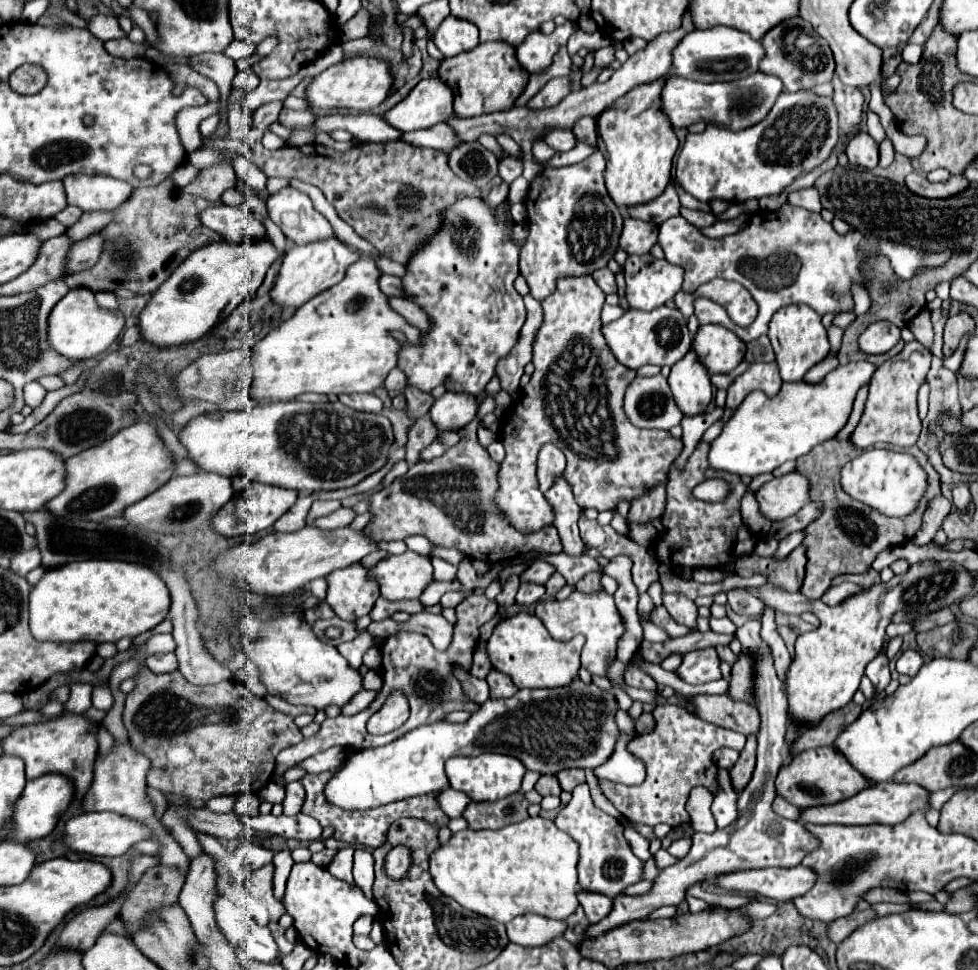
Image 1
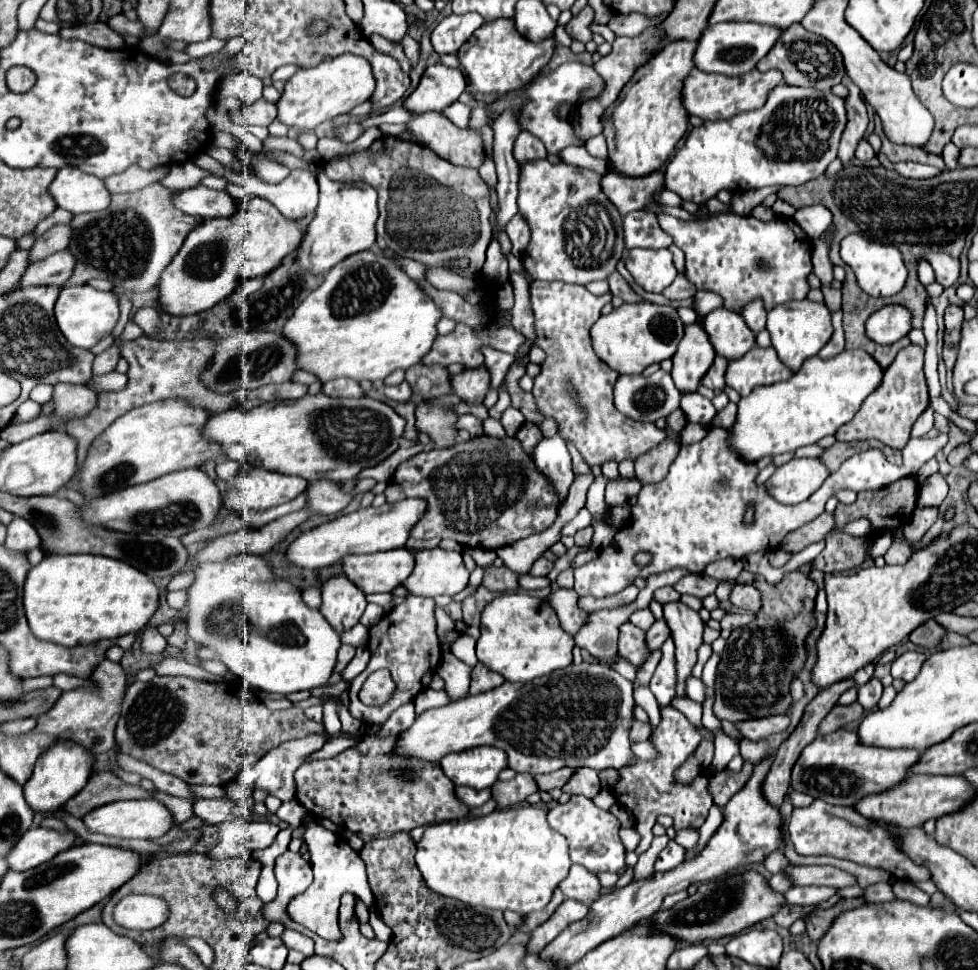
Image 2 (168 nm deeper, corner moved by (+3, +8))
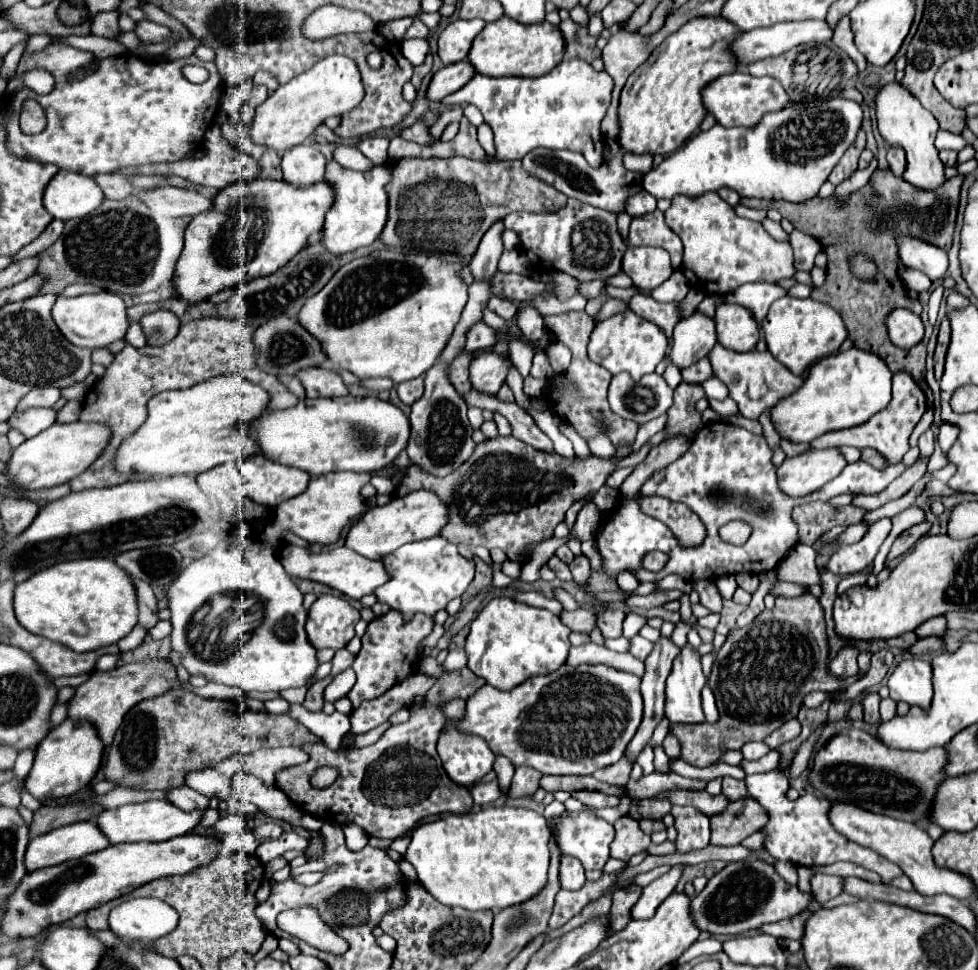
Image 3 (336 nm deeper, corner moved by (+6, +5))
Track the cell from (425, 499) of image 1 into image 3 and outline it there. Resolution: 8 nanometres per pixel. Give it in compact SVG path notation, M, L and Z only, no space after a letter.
M497 436L493 440L477 444L473 456L457 472L453 472L447 478L427 476L425 472L419 472L419 468L415 468L411 464L405 470L407 476L401 482L397 494L403 496L403 494L407 494L411 490L419 490L419 488L439 492L439 498L443 498L443 502L451 508L451 520L449 520L447 528L443 528L441 536L447 536L447 540L451 540L453 544L485 546L489 550L501 548L509 560L521 562L525 550L531 546L537 546L543 540L553 538L553 530L565 518L565 512L569 510L569 506L575 500L579 500L581 496L597 492L605 484L607 476L611 472L615 472L617 464L623 458L627 458L631 452L633 452L631 446L621 446L615 450L613 458L599 458L595 454L591 454L589 458L579 458L579 456L565 458L557 452L541 452L541 450L529 448L515 436Z

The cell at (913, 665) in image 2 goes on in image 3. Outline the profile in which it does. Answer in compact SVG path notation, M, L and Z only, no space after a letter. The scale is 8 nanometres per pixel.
M921 658L903 660L887 680L891 698L895 702L907 702L909 706L919 706L929 710L933 698L931 664Z

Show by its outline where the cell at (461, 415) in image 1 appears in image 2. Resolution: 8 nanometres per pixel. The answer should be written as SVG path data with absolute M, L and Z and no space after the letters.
M464 369L462 373L450 377L452 393L458 395L464 403L482 403L484 395L490 387L490 375L486 375L486 369Z

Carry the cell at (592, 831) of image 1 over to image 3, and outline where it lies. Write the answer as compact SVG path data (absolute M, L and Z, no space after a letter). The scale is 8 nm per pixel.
M567 812L551 818L549 824L555 830L555 838L559 840L561 852L579 858L585 870L601 870L603 864L609 860L609 844L615 836L615 830L603 818L597 818L595 814L587 814L587 812Z

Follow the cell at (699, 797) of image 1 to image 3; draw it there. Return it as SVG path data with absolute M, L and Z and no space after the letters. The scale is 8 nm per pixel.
M621 816L615 822L615 840L611 842L611 858L627 862L631 856L647 852L649 856L661 856L661 854L671 854L675 852L673 842L663 842L663 844L653 844L651 836L645 834L639 828L639 822L633 816Z

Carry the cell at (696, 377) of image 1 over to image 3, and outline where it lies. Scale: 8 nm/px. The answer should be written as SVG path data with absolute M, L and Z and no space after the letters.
M695 310L691 316L683 318L683 320L675 326L675 342L673 342L673 346L671 346L671 362L673 362L677 368L691 366L691 364L695 364L695 360L705 358L707 352L715 346L715 342L717 342L717 330L715 330L713 318L709 318L709 316L705 316L703 312Z

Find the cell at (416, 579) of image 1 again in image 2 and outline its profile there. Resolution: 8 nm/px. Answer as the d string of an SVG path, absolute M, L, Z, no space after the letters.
M400 547L344 557L344 575L364 593L384 593L402 585L414 571L414 565L414 555L406 547Z

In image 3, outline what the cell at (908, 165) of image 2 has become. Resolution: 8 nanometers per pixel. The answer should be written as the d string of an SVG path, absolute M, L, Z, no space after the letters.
M889 148L889 152L887 152L887 162L889 162L889 168L893 170L893 174L895 174L895 176L901 176L903 168L907 166L907 162L905 162L905 152L903 152L901 148Z

